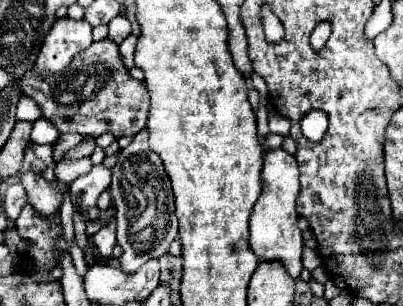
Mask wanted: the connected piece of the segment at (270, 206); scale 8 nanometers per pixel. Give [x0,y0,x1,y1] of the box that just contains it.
[250,149,302,279]

